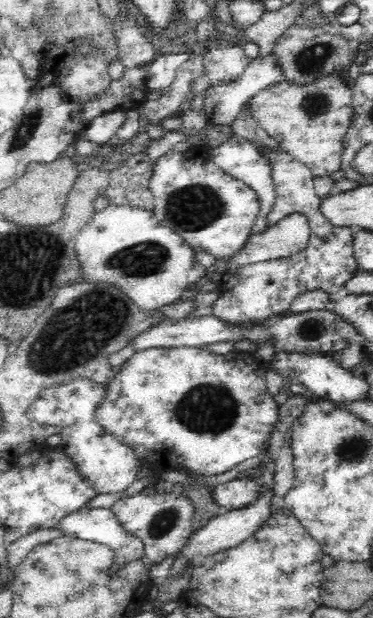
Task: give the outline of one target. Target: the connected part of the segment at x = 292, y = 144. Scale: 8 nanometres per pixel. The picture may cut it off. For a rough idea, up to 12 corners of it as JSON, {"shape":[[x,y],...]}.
{"shape":[[281,81],[250,118],[314,178],[340,170],[353,88]]}

